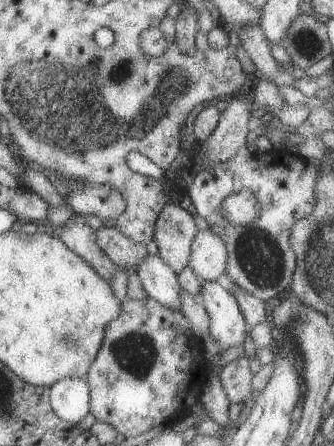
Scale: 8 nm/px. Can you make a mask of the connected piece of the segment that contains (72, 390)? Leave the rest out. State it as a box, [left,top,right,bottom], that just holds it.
[48,378,90,424]

